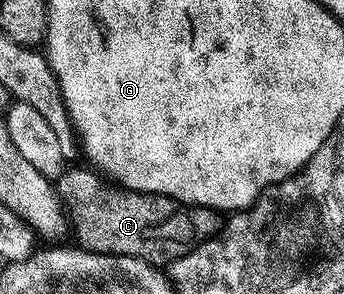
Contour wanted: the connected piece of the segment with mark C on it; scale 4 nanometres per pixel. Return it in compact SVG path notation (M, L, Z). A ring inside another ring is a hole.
M83 167L63 171L56 180L56 190L66 208L72 235L78 238L77 246L84 251L140 257L155 265L168 265L222 230L223 216L211 207L188 207L167 195L127 191L111 185L97 170Z

